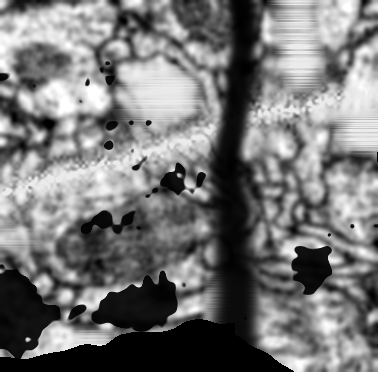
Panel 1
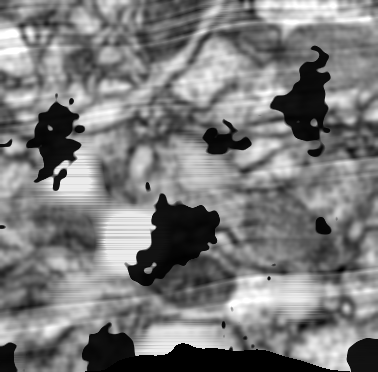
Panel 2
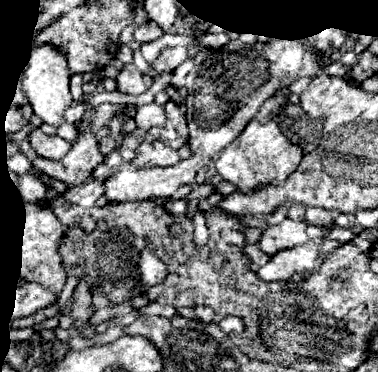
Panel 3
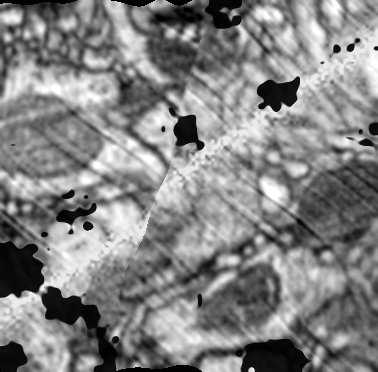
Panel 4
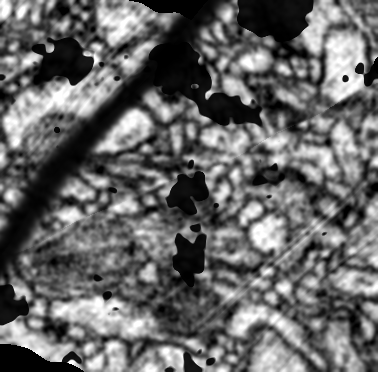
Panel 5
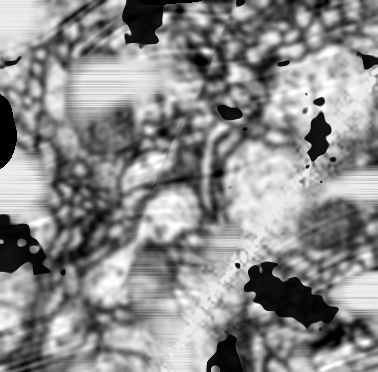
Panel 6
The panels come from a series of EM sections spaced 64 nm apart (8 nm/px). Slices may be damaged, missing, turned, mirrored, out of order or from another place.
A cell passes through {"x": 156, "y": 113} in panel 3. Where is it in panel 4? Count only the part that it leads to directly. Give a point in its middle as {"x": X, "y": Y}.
{"x": 255, "y": 75}

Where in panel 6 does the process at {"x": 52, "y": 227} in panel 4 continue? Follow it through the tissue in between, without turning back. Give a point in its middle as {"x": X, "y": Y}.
{"x": 144, "y": 167}

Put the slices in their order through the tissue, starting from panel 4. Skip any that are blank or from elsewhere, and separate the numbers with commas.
4, 2, 3, 5, 1, 6

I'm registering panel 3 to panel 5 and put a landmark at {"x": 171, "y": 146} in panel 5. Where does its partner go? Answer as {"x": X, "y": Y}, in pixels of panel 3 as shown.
{"x": 204, "y": 176}

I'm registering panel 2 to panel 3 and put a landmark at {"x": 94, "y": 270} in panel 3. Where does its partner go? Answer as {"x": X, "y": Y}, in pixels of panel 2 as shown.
{"x": 69, "y": 214}

